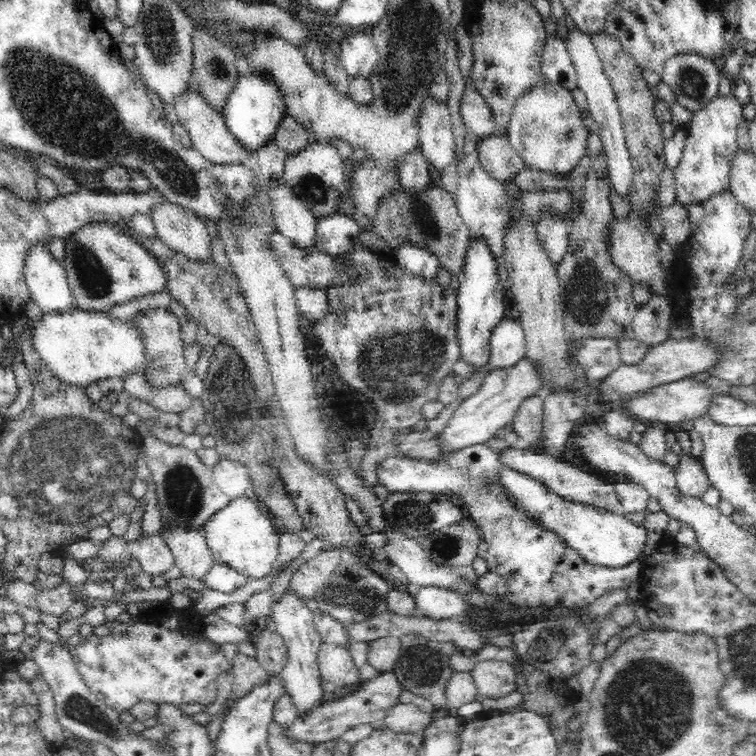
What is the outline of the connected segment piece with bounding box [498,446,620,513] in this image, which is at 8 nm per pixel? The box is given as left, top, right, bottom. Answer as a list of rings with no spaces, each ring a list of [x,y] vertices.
[[[510,446],[501,453],[498,453],[498,455],[504,466],[508,466],[518,472],[526,473],[534,479],[541,481],[541,483],[545,484],[554,494],[566,500],[582,503],[613,513],[620,511],[615,483],[610,483],[606,478],[600,478],[600,476],[596,476],[596,474],[584,472],[584,470],[580,470],[580,468],[574,467],[570,463],[558,460],[557,457],[538,455],[530,450],[530,447],[513,449]]]

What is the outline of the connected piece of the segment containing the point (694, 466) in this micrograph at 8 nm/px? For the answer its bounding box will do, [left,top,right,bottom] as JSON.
[674,454,711,498]

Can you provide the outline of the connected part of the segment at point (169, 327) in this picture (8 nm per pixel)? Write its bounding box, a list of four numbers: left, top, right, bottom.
[138,307,187,386]

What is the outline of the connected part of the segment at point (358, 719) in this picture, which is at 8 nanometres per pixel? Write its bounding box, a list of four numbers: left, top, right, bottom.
[285,671,403,745]

